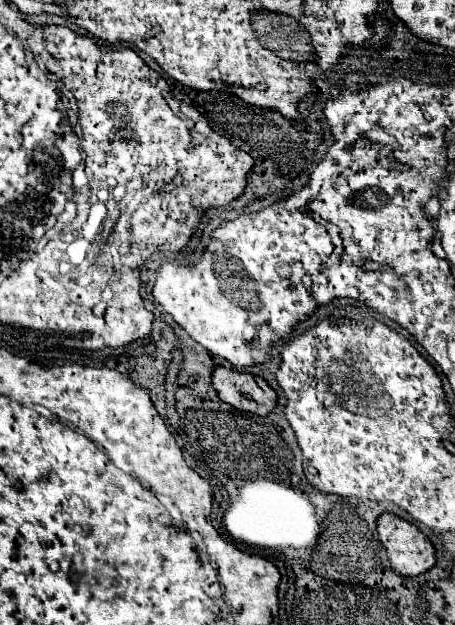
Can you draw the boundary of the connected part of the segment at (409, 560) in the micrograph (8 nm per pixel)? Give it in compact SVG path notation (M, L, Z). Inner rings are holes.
M382 514L378 518L378 534L396 574L410 578L434 566L434 548L414 524L392 514Z

